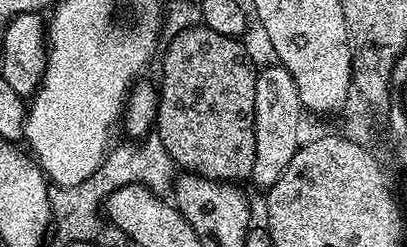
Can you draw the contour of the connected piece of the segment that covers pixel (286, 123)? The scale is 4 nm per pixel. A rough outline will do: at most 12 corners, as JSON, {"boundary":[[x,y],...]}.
{"boundary":[[281,66],[255,77],[250,179],[266,190],[301,147],[297,82]]}

